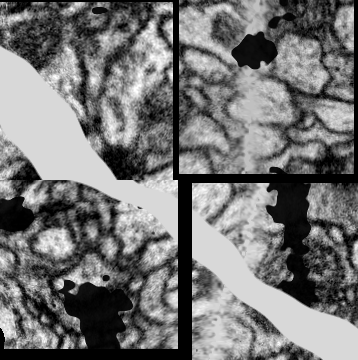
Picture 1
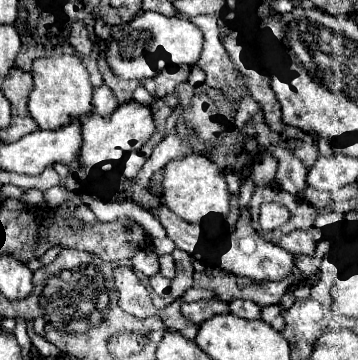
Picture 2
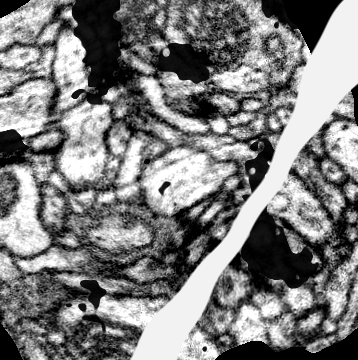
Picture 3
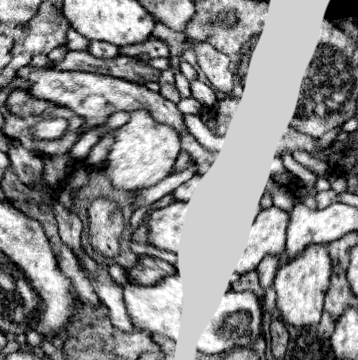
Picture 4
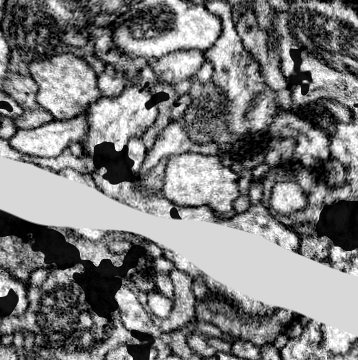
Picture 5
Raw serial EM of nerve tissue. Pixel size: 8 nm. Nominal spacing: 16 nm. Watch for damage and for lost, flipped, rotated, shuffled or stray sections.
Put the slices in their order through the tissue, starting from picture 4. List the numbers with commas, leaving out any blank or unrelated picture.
4, 3, 2, 5, 1

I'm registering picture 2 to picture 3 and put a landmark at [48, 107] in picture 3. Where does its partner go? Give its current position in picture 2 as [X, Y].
[68, 115]

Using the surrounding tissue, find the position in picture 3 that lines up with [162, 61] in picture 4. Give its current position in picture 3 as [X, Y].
[273, 119]

